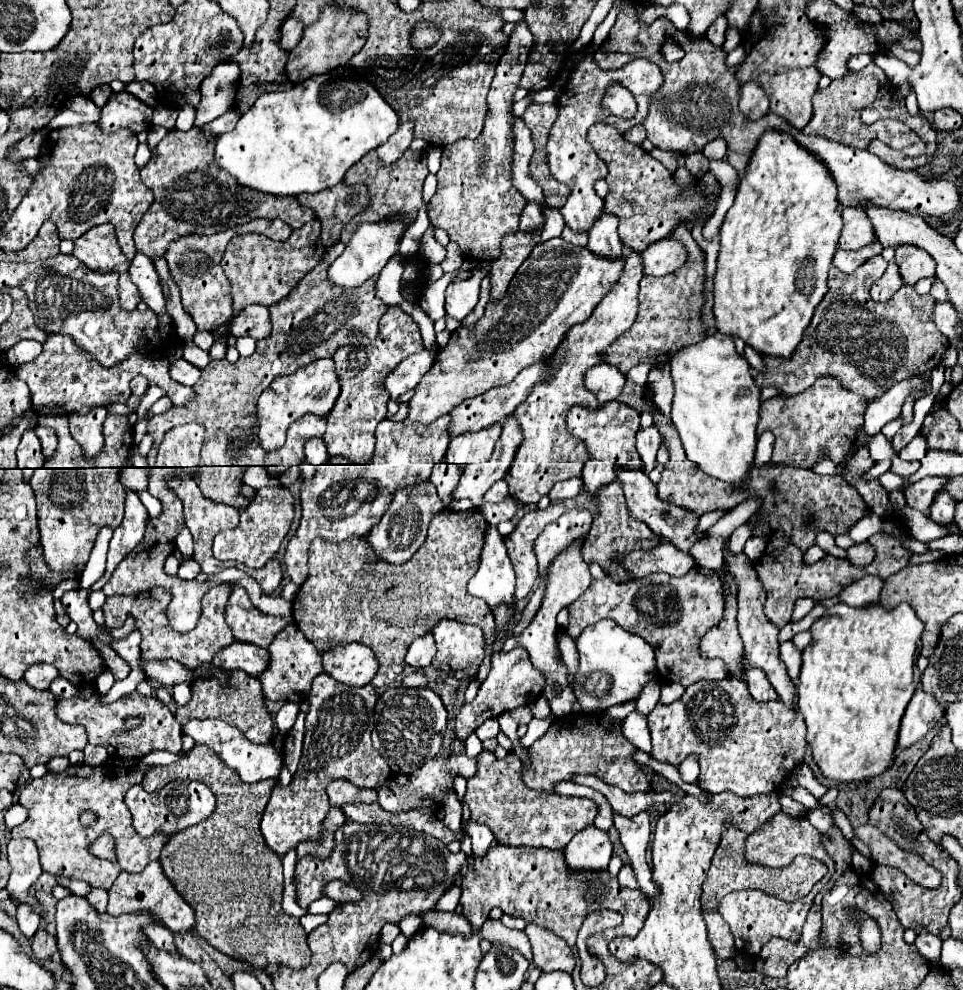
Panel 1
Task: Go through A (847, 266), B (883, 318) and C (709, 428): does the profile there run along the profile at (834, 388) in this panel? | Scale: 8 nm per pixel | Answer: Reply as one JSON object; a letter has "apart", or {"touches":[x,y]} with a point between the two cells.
{"A":"apart","B":{"touches":[833,376]},"C":{"touches":[758,419]}}

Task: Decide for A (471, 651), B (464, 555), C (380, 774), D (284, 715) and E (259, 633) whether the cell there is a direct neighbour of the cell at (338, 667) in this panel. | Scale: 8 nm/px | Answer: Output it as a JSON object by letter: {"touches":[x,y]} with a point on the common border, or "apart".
{"A":"apart","B":{"touches":[360,643]},"C":{"touches":[344,683]},"D":"apart","E":"apart"}

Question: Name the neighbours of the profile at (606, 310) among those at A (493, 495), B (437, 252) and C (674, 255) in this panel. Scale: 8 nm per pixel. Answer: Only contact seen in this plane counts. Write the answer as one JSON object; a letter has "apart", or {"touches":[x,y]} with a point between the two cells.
{"A":{"touches":[507,486]},"B":"apart","C":{"touches":[641,263]}}

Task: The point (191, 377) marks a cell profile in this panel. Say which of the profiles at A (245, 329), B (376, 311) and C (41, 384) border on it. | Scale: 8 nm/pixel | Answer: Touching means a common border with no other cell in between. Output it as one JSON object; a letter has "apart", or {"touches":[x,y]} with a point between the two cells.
{"A":"apart","B":{"touches":[198,378]},"C":{"touches":[176,380]}}

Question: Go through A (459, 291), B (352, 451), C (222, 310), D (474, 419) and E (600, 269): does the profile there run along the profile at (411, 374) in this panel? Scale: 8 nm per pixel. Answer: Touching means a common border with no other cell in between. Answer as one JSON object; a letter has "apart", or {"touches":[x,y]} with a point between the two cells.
{"A":"apart","B":{"touches":[394,368]},"C":"apart","D":"apart","E":{"touches":[427,371]}}

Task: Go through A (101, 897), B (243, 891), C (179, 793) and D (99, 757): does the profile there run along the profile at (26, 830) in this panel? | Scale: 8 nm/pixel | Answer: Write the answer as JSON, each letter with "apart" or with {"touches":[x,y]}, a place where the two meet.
{"A":{"touches":[100,887]},"B":{"touches":[162,848]},"C":{"touches":[131,817]},"D":{"touches":[93,765]}}

